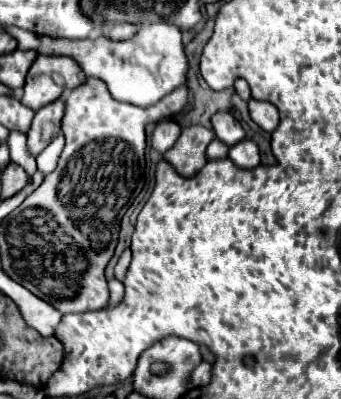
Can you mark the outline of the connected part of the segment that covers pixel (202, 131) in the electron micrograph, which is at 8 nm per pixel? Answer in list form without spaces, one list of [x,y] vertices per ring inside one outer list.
[[[188,126],[182,130],[178,142],[164,154],[164,160],[182,176],[194,176],[204,164],[204,150],[214,138],[214,132],[204,126]]]

